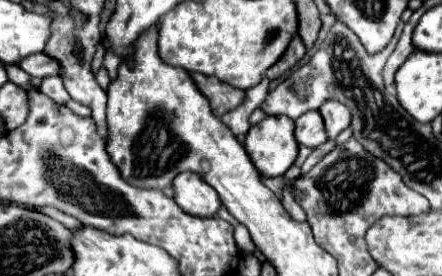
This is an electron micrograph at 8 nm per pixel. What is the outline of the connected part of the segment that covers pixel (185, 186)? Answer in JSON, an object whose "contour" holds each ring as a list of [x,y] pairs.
{"contour":[[[183,172],[173,180],[175,190],[175,202],[191,216],[199,218],[213,218],[217,210],[221,208],[221,198],[217,196],[217,190],[205,180],[201,180],[199,174]]]}

